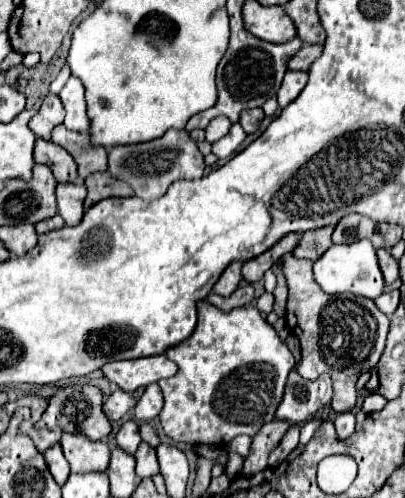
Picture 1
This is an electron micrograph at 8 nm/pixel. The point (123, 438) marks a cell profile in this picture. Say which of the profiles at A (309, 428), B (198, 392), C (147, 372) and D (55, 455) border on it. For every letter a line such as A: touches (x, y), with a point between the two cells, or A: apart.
A: apart
B: apart
C: apart
D: apart

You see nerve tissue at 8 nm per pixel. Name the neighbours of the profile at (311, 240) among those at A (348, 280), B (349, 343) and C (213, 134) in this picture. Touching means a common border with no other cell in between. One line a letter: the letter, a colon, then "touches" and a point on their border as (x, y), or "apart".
A: touches (324, 253)
B: touches (301, 258)
C: apart

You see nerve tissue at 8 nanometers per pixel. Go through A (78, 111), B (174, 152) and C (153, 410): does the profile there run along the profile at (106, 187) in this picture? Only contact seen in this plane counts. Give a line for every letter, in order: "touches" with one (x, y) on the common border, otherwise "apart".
A: apart
B: touches (121, 181)
C: apart

